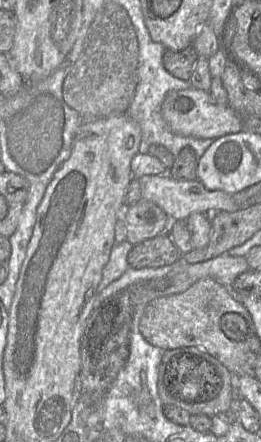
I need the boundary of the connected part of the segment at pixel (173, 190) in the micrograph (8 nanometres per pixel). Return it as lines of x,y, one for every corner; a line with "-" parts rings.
144,175
138,179
142,191
142,199
159,206
173,220
185,221
192,213
212,214
219,211
235,212
242,209
232,194
221,190
209,190
198,179
176,180
169,175

